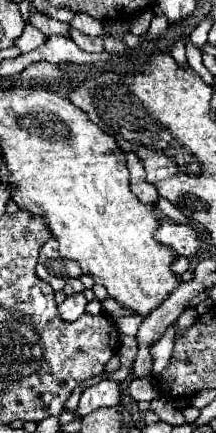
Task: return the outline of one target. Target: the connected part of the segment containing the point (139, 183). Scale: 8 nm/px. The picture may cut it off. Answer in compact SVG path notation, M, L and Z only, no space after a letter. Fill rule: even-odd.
M127 154L127 168L131 172L131 192L143 202L143 204L153 204L159 196L157 190L151 188L151 184L145 182L145 170L141 166L141 162L137 160L137 156Z

